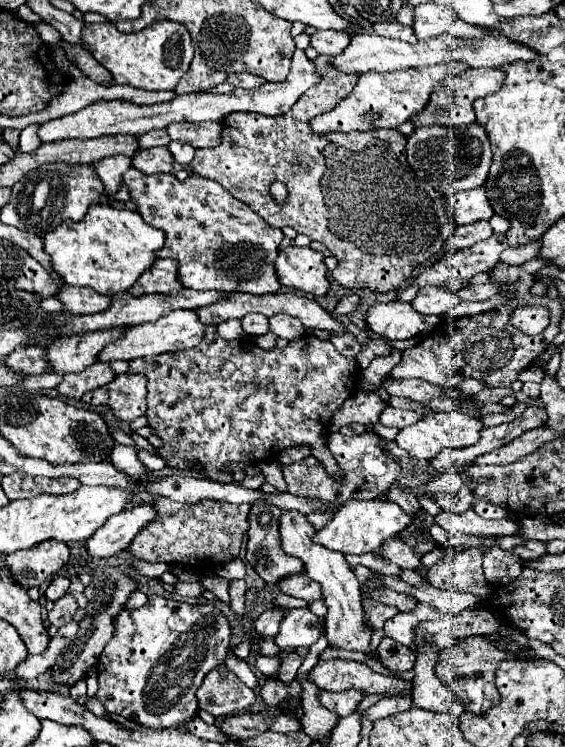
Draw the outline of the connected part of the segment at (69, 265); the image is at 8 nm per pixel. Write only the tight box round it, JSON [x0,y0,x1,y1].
[44,205,166,295]

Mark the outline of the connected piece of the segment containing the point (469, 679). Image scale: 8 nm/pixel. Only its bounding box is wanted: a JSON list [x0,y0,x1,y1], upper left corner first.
[434,637,538,715]

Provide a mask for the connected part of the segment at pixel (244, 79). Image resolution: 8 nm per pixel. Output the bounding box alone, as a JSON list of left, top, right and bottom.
[228,73,266,89]

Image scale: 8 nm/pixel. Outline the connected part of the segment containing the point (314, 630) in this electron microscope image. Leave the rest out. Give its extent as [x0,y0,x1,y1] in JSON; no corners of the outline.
[274,607,322,649]

